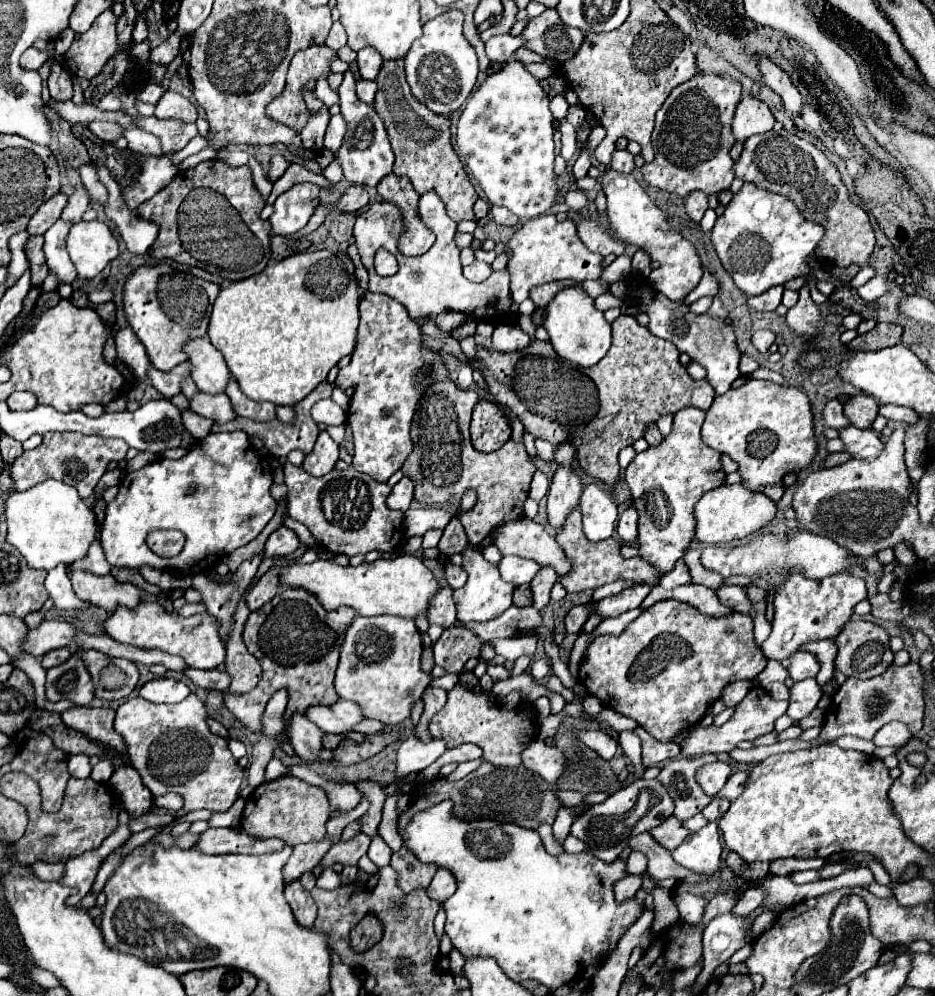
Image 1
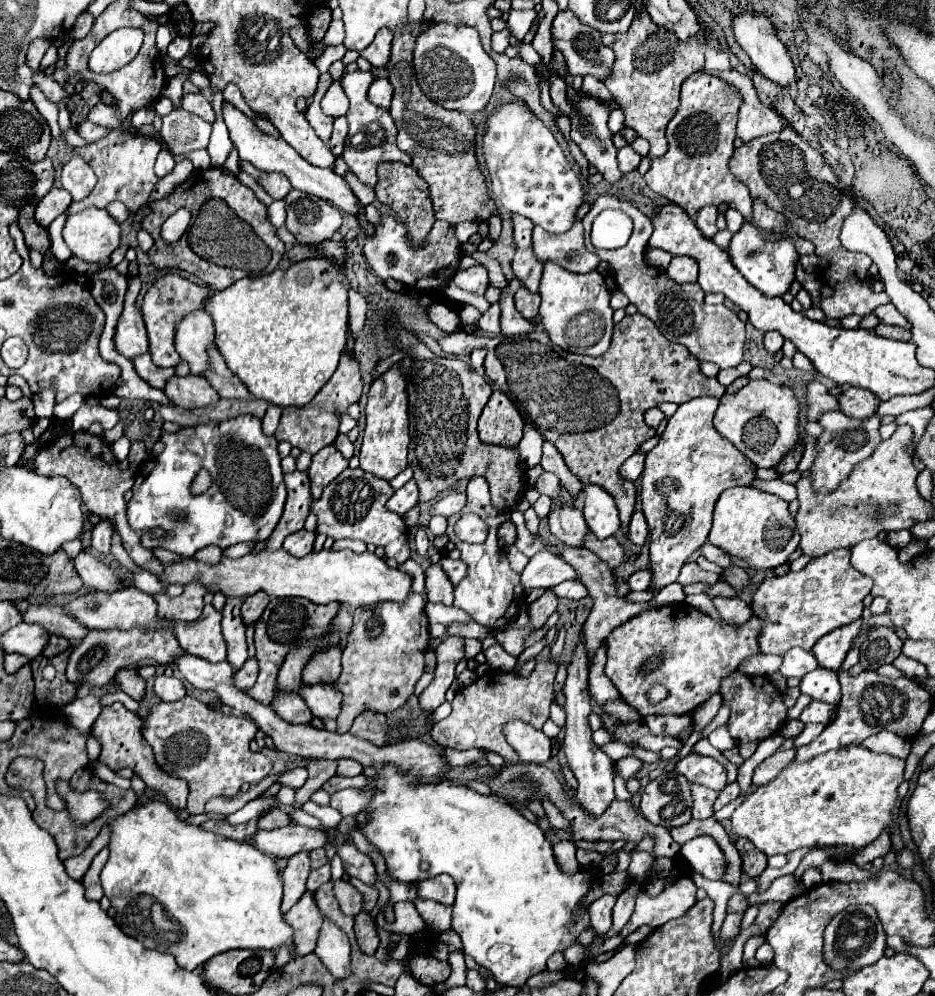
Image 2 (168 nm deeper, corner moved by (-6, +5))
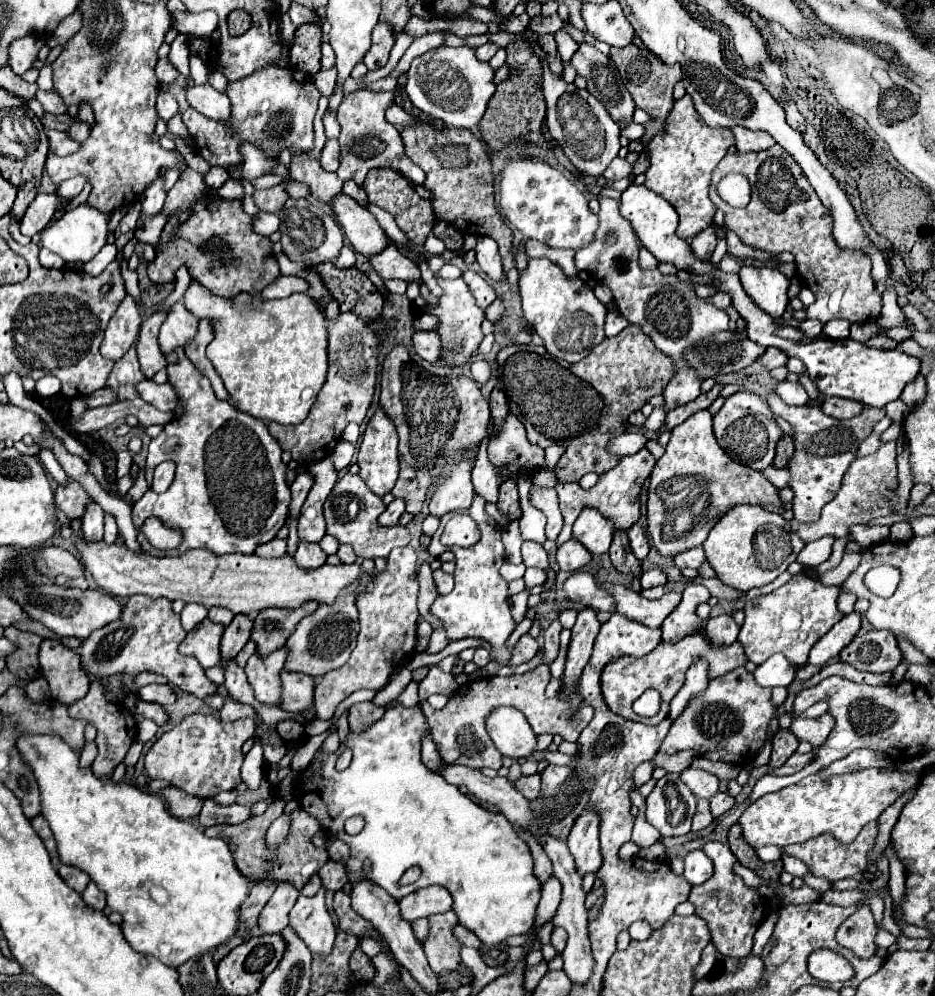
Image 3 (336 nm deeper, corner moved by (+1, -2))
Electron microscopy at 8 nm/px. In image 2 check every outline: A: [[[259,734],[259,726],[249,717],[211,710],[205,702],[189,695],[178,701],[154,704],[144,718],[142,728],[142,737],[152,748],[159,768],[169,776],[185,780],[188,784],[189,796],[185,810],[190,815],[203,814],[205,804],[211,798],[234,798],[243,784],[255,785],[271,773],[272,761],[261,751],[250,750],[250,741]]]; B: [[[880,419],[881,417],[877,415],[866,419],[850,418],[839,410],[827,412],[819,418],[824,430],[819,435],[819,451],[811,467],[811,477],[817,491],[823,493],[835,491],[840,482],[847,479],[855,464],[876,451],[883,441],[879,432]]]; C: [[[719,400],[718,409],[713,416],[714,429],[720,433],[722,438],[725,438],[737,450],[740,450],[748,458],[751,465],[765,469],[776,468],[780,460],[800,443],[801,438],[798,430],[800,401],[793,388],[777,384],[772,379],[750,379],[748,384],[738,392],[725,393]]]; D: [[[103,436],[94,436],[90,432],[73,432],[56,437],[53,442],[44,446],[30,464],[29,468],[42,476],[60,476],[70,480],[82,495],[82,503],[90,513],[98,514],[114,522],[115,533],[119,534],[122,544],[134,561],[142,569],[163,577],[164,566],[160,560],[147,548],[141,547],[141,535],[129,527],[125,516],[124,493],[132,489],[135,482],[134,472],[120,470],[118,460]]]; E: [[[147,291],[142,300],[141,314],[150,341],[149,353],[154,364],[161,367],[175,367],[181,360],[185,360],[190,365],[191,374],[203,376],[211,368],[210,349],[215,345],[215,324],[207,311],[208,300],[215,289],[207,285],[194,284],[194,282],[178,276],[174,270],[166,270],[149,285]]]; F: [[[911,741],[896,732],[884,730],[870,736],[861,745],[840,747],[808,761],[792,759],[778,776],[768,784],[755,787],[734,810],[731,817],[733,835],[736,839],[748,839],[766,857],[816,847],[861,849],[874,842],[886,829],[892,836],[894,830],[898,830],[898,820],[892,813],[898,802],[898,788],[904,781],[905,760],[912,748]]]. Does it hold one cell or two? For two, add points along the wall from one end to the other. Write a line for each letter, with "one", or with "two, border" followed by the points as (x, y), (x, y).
A: one
B: one
C: one
D: one
E: two, border (206, 309), (193, 311), (175, 326), (173, 344), (182, 359)
F: two, border (861, 744), (863, 747), (878, 753), (889, 753), (900, 757), (904, 761)

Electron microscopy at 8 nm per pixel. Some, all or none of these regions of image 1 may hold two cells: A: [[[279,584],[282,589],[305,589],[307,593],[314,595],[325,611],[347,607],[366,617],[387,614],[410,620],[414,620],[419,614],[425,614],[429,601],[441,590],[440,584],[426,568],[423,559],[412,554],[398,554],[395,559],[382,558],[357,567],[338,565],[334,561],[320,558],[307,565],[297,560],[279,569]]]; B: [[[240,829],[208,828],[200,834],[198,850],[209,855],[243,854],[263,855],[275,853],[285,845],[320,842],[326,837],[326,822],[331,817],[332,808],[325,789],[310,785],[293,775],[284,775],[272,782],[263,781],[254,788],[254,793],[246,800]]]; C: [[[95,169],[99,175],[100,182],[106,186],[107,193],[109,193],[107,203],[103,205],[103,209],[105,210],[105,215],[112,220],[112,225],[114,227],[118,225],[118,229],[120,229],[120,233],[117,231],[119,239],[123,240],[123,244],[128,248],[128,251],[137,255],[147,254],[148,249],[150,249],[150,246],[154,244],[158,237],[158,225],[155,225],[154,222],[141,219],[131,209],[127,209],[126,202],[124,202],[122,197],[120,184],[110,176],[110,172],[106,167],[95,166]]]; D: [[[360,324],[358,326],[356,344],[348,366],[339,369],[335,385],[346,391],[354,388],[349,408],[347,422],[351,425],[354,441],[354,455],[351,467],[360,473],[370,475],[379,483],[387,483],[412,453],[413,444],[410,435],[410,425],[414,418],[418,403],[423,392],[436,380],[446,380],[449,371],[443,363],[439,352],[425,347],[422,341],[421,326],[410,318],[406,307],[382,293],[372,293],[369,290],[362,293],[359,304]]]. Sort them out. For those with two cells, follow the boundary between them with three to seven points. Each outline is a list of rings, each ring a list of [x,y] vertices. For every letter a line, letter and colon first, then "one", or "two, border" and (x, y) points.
A: one
B: two, border (240, 829), (252, 836), (281, 838), (287, 844)
C: one
D: one

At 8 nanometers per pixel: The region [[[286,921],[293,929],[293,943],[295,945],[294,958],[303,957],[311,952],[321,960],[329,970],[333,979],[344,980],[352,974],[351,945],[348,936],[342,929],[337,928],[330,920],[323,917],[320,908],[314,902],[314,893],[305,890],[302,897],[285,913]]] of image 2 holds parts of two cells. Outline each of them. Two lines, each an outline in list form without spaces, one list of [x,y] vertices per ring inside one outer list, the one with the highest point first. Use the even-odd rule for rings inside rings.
[[[305,890],[285,917],[293,929],[294,958],[313,953],[324,922],[322,912],[314,902],[314,893]]]
[[[326,917],[313,953],[329,970],[333,979],[344,980],[352,974],[349,938]]]

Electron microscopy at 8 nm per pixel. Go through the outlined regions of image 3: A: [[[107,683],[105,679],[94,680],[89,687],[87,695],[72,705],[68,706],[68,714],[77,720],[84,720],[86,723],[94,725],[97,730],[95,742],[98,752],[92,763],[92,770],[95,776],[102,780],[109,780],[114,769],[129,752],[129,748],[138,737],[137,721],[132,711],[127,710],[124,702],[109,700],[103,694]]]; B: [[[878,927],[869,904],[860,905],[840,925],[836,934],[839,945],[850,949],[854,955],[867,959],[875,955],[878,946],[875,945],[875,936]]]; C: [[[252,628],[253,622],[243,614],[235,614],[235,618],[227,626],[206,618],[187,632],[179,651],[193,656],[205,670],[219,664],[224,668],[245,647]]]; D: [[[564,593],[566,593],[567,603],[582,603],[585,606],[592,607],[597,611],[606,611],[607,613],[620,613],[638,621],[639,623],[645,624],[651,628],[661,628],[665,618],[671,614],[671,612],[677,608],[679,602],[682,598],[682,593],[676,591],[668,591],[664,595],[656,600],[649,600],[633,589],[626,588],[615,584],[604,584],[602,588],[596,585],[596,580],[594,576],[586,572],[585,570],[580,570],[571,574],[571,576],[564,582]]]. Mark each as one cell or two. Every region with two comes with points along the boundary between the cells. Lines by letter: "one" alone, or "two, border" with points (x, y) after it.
A: one
B: one
C: two, border (225, 626), (219, 643), (220, 663)
D: two, border (603, 587), (612, 595), (616, 611)

